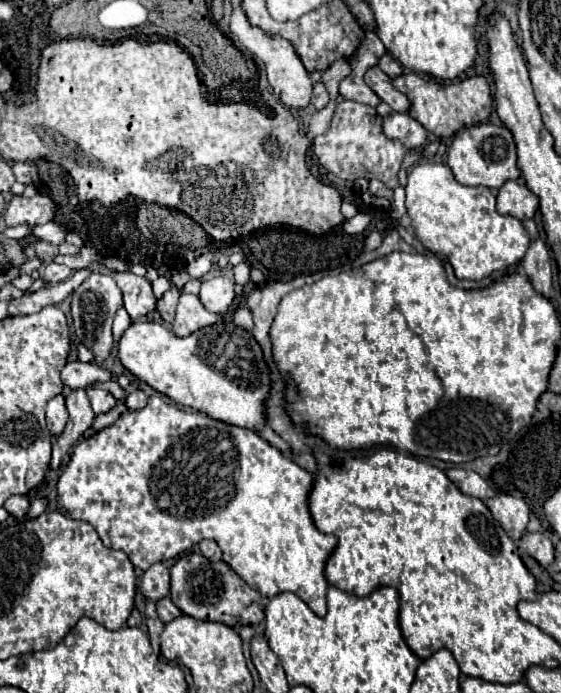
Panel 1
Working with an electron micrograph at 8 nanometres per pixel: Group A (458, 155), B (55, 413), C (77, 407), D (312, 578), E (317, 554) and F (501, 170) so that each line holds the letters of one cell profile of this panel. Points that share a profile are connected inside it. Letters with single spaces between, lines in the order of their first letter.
A F
B
C
D E

